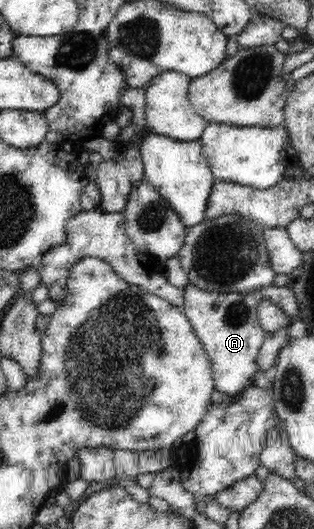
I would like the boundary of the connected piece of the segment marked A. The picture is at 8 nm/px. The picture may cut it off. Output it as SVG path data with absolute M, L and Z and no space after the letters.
M192 283L184 290L182 310L208 353L215 388L222 394L237 395L251 384L250 378L258 371L256 358L267 338L257 316L258 300L251 291L223 294L202 290Z

